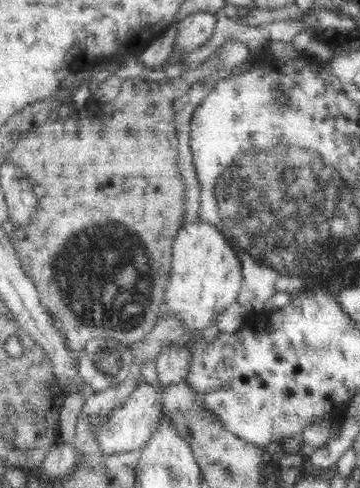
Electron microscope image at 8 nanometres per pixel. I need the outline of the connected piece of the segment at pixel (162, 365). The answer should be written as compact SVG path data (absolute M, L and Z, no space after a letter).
M177 344L163 346L156 357L158 381L162 387L183 382L190 364L190 355L180 350Z

